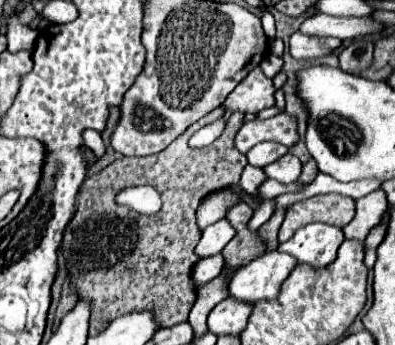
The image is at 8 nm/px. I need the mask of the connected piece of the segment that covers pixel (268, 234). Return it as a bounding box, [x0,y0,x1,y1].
[258,206,286,250]

